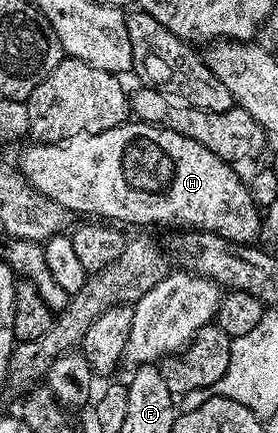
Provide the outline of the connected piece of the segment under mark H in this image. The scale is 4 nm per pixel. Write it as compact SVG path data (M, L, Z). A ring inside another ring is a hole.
M128 122L97 134L65 138L56 144L28 145L17 165L18 171L32 188L66 208L68 213L84 212L84 217L102 218L120 225L179 223L191 230L216 233L234 244L254 243L259 232L262 233L261 210L252 198L250 187L239 180L236 169L199 142L158 124Z

